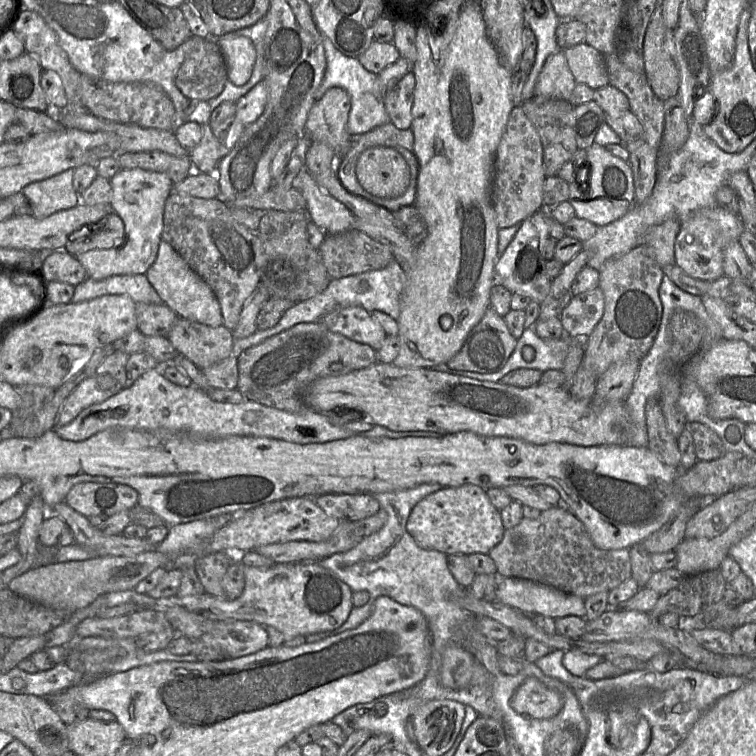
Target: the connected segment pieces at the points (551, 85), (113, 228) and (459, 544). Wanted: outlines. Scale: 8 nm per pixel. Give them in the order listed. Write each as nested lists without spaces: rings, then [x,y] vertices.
[[[558,49],[547,58],[534,87],[534,97],[561,98],[570,100],[576,81],[567,65],[564,51]]]
[[[111,211],[97,224],[93,224],[91,228],[68,241],[64,250],[76,256],[90,250],[118,247],[124,240],[124,223],[116,213]]]
[[[473,484],[442,487],[420,500],[411,510],[407,531],[415,542],[427,550],[452,554],[489,554],[502,540],[506,528],[500,510],[490,501],[486,490]]]

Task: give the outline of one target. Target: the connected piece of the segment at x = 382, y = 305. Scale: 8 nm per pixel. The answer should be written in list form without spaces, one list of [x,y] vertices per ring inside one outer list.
[[[393,259],[385,268],[356,275],[330,280],[328,286],[318,295],[306,301],[295,303],[289,308],[278,323],[265,330],[258,330],[250,336],[235,340],[233,354],[262,343],[267,338],[277,335],[296,324],[317,322],[327,313],[340,307],[360,306],[368,312],[382,311],[393,319],[400,315],[401,295],[404,287],[404,272]]]

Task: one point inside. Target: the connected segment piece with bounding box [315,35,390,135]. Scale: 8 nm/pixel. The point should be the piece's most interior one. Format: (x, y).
(367, 112)

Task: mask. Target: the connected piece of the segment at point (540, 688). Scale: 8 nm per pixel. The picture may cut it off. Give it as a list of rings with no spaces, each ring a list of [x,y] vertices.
[[[535,676],[528,677],[519,686],[512,699],[512,707],[517,713],[540,720],[556,716],[563,704],[563,697]]]

